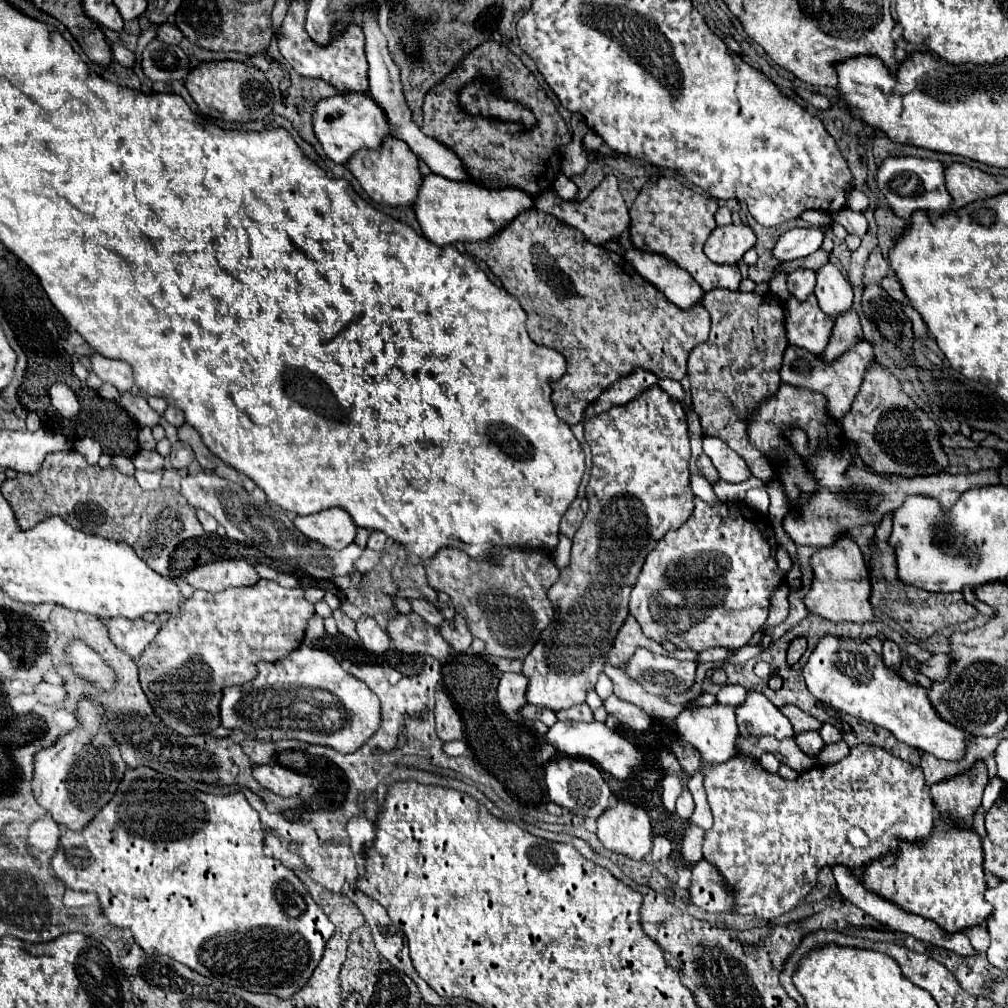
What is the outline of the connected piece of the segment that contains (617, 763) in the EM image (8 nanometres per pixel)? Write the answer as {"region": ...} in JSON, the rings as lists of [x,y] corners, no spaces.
{"region":[[[557,721],[545,735],[547,743],[551,743],[555,749],[573,755],[573,757],[587,757],[593,763],[597,763],[603,771],[611,773],[617,779],[637,779],[645,789],[655,789],[659,783],[659,775],[653,771],[647,771],[643,765],[643,753],[639,749],[635,749],[627,739],[623,739],[621,735],[617,735],[615,731],[611,731],[605,723],[599,721]]]}

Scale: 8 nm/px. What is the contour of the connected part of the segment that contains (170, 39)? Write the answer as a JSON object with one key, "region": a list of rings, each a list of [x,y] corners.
{"region":[[[167,21],[167,23],[161,23],[157,27],[157,39],[163,43],[169,43],[169,45],[179,45],[181,43],[181,31],[175,27],[173,21]]]}

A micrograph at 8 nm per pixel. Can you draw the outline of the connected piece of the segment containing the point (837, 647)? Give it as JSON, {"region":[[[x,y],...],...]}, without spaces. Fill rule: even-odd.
{"region":[[[823,637],[803,667],[807,689],[815,699],[891,731],[899,741],[939,759],[957,761],[965,753],[967,733],[943,721],[927,697],[927,689],[891,675],[883,659],[861,639]]]}

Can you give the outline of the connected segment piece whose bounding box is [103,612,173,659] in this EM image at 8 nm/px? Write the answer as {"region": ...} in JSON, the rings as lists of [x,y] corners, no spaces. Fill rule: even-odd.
{"region":[[[168,612],[158,614],[157,620],[153,624],[143,623],[142,619],[123,619],[123,617],[113,617],[113,619],[103,619],[111,641],[129,657],[137,659],[143,649],[154,639],[155,633],[159,631],[159,624],[162,626],[173,615]]]}

